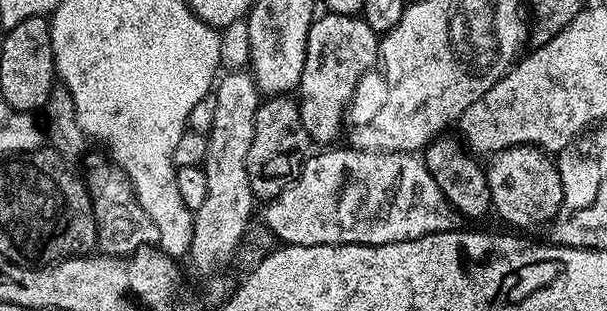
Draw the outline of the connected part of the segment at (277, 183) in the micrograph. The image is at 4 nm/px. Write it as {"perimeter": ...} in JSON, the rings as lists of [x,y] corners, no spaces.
{"perimeter":[[[273,95],[260,104],[255,116],[253,141],[246,155],[247,177],[256,200],[273,199],[296,180],[305,160],[303,151],[310,145],[308,131],[301,121],[299,103],[294,96]]]}

